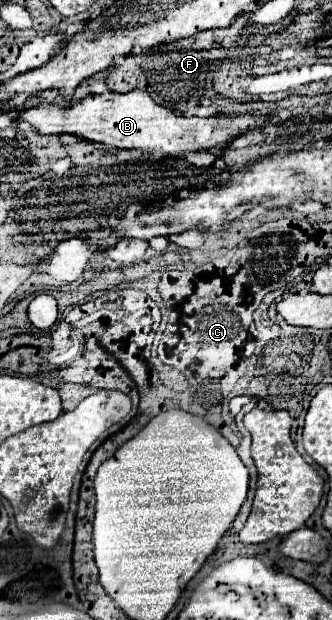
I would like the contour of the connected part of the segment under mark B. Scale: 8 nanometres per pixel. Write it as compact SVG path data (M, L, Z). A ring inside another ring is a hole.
M132 90L128 94L104 92L100 96L86 96L68 108L62 108L58 104L40 104L22 110L16 120L32 124L40 134L72 134L88 142L98 142L124 150L162 150L166 154L188 154L222 146L226 140L264 124L268 116L240 114L212 118L180 118L168 108L156 104L146 92Z

